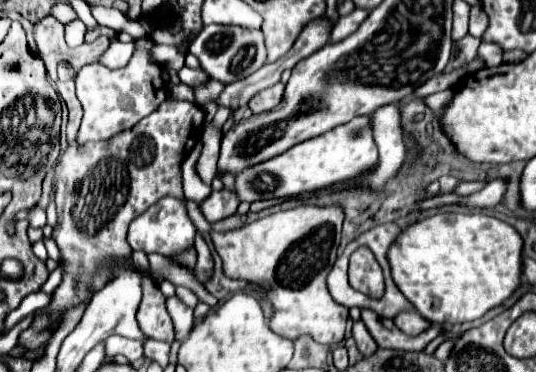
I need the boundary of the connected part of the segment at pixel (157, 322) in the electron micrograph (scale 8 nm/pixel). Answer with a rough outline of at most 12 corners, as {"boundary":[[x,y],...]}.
{"boundary":[[143,275],[136,315],[151,339],[173,343],[165,297],[151,275]]}

